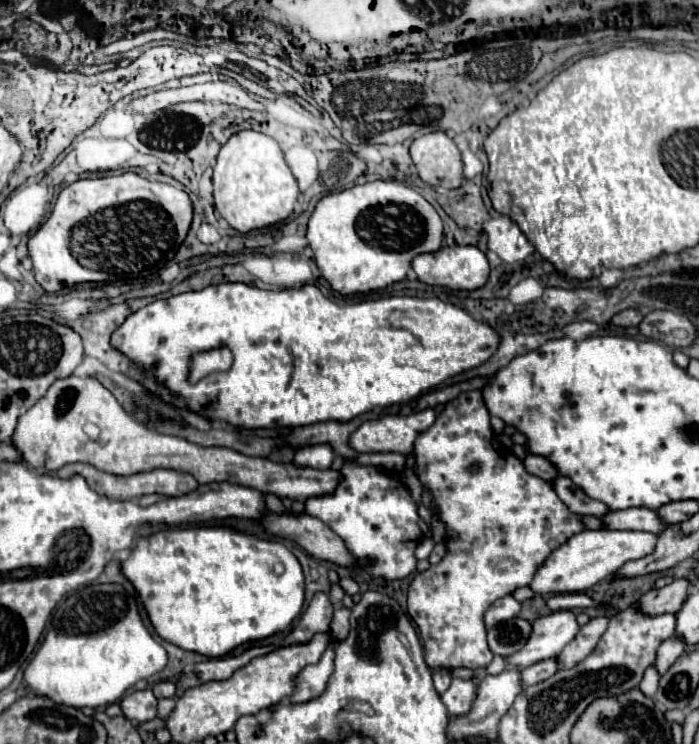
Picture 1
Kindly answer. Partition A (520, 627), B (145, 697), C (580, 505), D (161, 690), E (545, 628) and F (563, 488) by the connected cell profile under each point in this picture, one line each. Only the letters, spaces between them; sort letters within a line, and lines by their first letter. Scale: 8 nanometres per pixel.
A
B
C F
D
E

